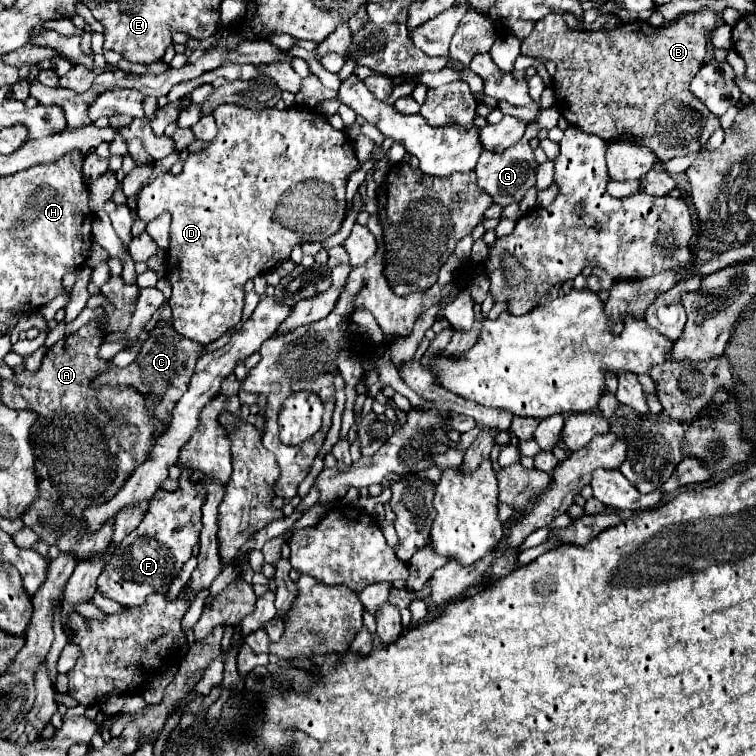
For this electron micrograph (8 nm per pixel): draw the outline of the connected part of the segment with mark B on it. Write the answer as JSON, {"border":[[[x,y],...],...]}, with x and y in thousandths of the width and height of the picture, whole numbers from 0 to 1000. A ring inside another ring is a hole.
{"border":[[[933,11],[927,16],[903,19],[882,34],[866,37],[858,29],[837,26],[819,32],[811,40],[755,40],[742,26],[742,19],[726,19],[713,26],[705,42],[692,53],[689,69],[694,74],[729,79],[737,85],[731,101],[731,116],[737,127],[737,143],[742,153],[776,177],[787,177],[803,188],[816,185],[821,177],[835,177],[861,196],[864,204],[882,214],[893,206],[909,206],[925,201],[938,180],[951,169],[951,159],[911,122],[911,108],[922,98],[935,71],[938,42],[948,34],[948,16]]]}

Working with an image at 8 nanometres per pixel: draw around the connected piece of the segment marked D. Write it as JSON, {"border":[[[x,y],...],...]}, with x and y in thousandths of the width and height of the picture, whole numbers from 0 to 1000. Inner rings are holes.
{"border":[[[295,138],[282,146],[282,156],[287,161],[287,180],[269,198],[250,204],[237,233],[218,228],[202,243],[192,246],[181,267],[181,283],[189,294],[200,294],[216,280],[226,283],[221,331],[221,370],[229,384],[224,397],[229,410],[226,426],[234,442],[269,458],[319,426],[321,376],[327,370],[380,344],[390,323],[425,320],[451,302],[459,272],[459,233],[472,220],[472,206],[459,177],[443,172],[419,146],[396,140],[380,146],[321,146],[319,140]],[[401,246],[433,246],[433,251],[438,251],[438,272],[427,272],[422,283],[406,283],[401,299],[396,299],[396,294],[374,294],[374,267],[380,267],[380,257],[390,257],[390,251],[401,251]]]}

